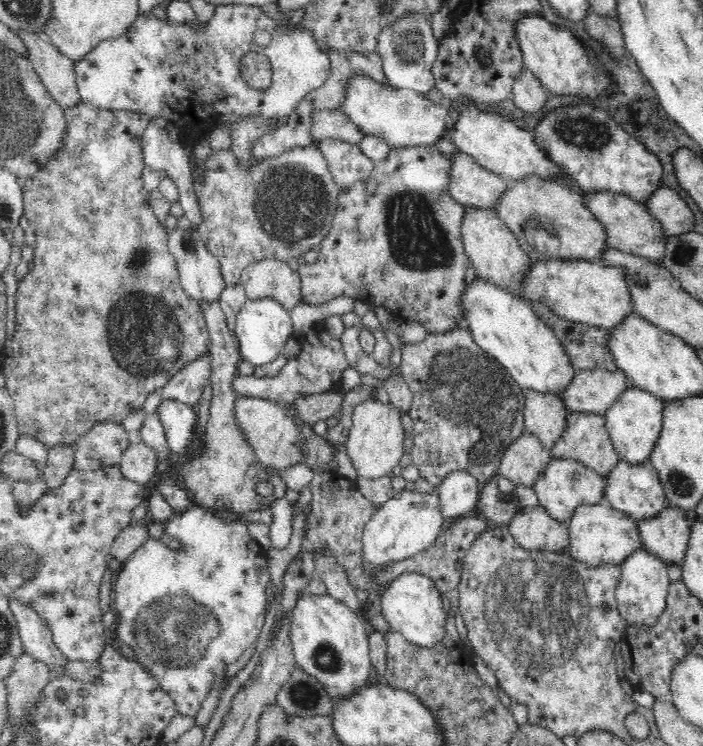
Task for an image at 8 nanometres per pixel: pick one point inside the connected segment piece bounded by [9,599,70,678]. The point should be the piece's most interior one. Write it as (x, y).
(36, 637)

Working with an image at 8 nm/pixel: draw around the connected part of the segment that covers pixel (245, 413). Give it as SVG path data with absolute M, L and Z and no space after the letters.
M241 396L235 400L236 420L245 432L248 444L254 449L258 462L264 467L284 470L298 462L302 462L306 456L306 450L299 450L297 445L302 444L302 434L296 426L296 420L292 414L278 405L278 401L263 398Z

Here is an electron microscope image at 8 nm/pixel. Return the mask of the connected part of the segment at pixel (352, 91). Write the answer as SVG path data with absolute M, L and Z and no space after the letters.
M362 75L349 78L345 102L340 108L363 130L385 140L392 149L395 147L429 147L446 138L455 127L454 118L448 114L448 104L434 102L410 89L384 87Z

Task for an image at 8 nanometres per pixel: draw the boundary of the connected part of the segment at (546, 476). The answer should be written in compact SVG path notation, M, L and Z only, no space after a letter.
M552 458L548 466L536 478L532 487L539 498L540 505L548 511L552 518L568 522L579 506L605 503L606 485L606 475L598 474L585 464L572 459Z

